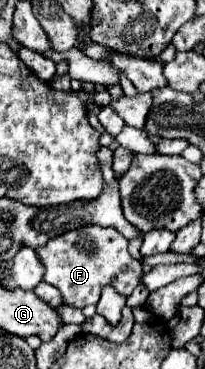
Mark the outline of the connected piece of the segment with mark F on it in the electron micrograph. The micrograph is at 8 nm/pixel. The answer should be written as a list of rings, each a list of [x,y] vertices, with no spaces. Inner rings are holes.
[[[88,225],[80,231],[68,231],[60,237],[50,239],[44,247],[38,247],[36,255],[46,267],[44,281],[62,291],[66,305],[78,309],[86,305],[96,305],[96,299],[106,285],[112,285],[124,297],[128,297],[140,285],[142,263],[128,253],[128,239],[120,235],[114,227]],[[84,241],[88,241],[90,245],[86,247]]]

